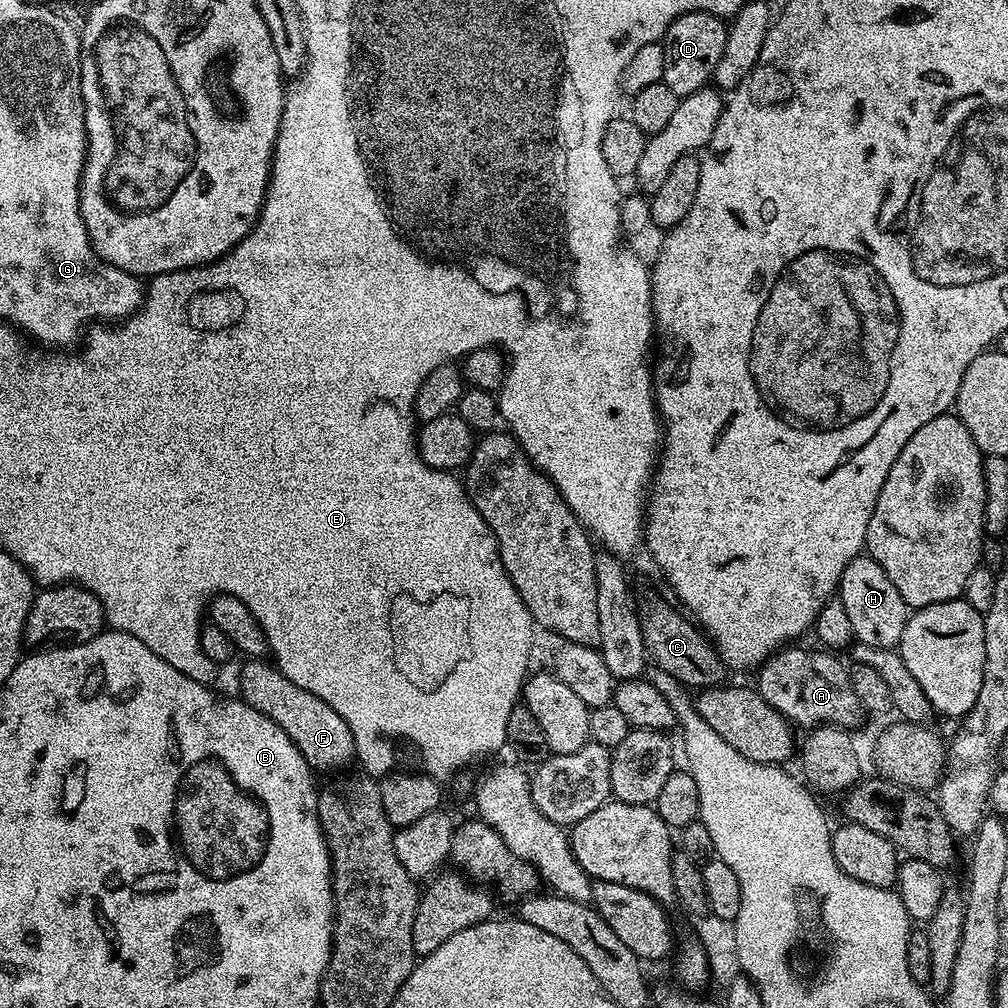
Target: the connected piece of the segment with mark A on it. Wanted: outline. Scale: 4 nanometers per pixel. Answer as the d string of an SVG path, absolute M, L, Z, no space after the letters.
M788 646L768 657L758 669L760 677L754 687L778 714L788 719L789 724L811 730L821 724L837 724L840 728L855 729L862 717L862 709L852 689L849 669L839 660L839 655L828 650L811 652L808 648Z

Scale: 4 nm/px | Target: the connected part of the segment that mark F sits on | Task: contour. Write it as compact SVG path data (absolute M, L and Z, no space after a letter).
M250 658L244 664L240 670L241 699L282 727L313 771L335 773L353 763L356 754L354 736L346 720L332 706L310 691L295 686L273 663L265 659Z

